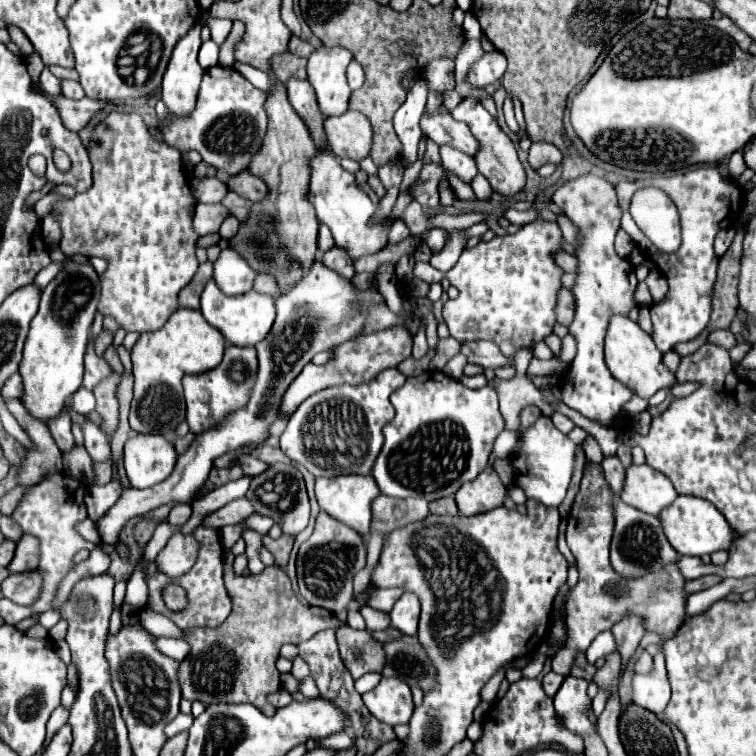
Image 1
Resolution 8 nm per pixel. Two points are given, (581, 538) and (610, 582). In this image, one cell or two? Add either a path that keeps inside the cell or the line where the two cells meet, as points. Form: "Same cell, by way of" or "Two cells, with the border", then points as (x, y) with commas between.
Same cell, by way of (596, 575), (613, 580)

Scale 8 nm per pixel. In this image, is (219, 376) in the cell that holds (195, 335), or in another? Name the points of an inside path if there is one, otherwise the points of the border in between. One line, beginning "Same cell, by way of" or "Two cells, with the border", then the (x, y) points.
Two cells, with the border (185, 422), (186, 404), (182, 385), (184, 375), (205, 373), (220, 365), (227, 344)

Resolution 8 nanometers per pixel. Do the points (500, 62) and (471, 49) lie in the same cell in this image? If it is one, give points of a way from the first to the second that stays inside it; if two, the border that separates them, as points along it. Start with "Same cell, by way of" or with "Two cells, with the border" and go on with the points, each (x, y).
Two cells, with the border (485, 53), (469, 68), (469, 71), (467, 72), (465, 78), (465, 82), (471, 88), (485, 88)

